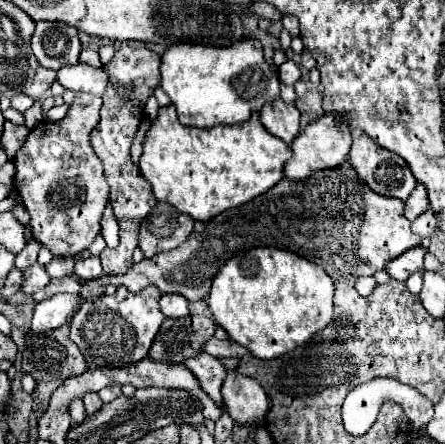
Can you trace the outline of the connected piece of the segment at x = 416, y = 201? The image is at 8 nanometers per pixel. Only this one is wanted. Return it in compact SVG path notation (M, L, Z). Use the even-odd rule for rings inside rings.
M418 184L418 186L412 190L412 194L408 196L408 200L406 200L404 204L406 204L404 216L406 216L410 222L416 220L416 218L428 208L428 202L426 202L426 188L424 188L422 184Z

